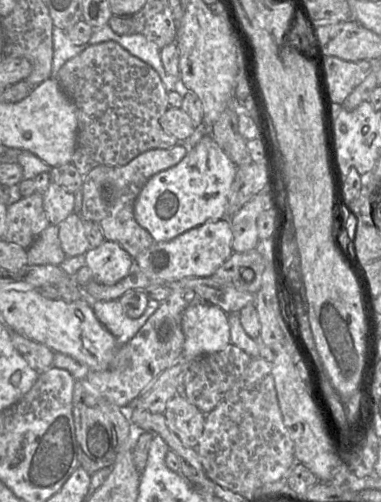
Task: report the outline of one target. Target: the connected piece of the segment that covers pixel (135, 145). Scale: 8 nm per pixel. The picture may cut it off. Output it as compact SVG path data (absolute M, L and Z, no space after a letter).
M114 41L87 47L59 69L56 79L77 109L78 131L72 163L83 176L98 166L124 166L151 149L170 149L179 140L166 133L160 118L168 110L168 90L159 74L146 62L130 54Z

